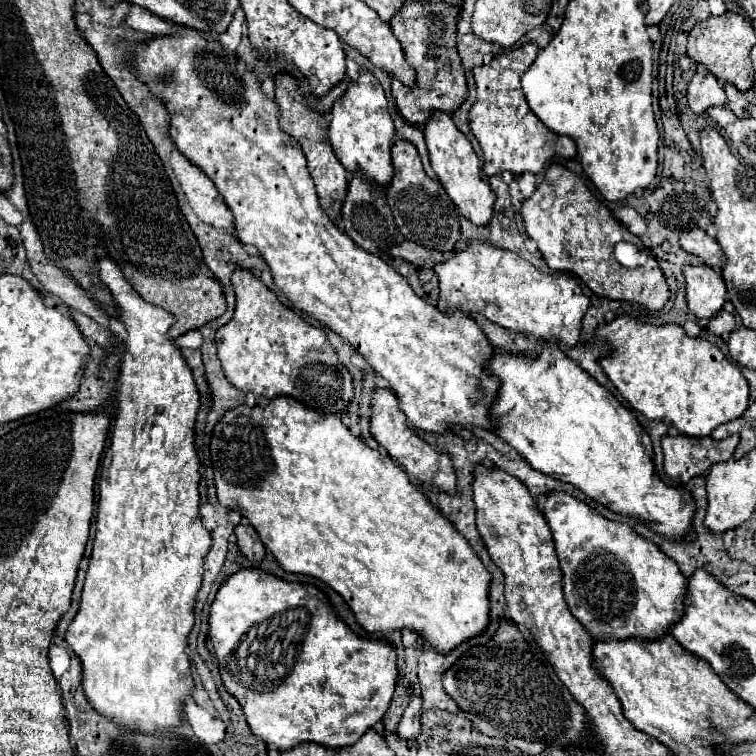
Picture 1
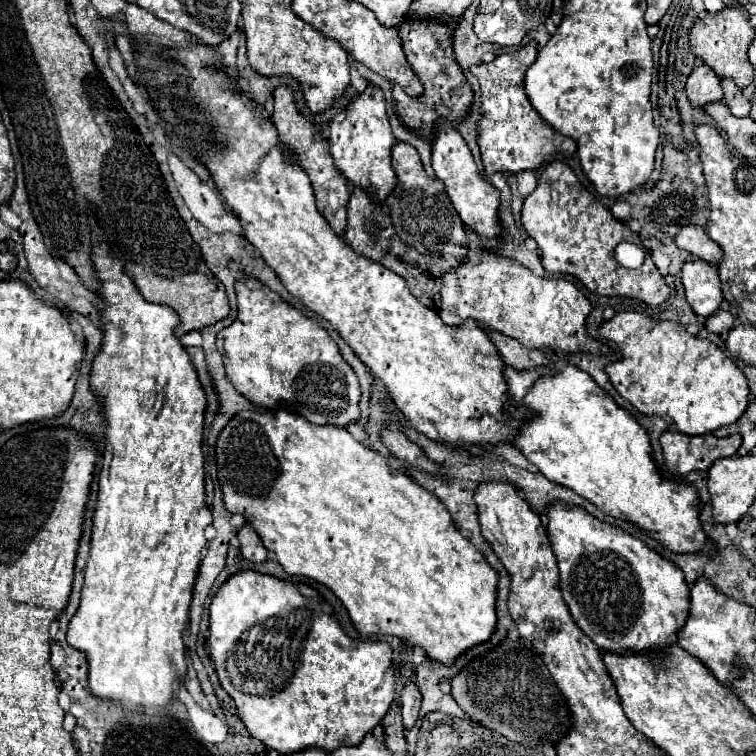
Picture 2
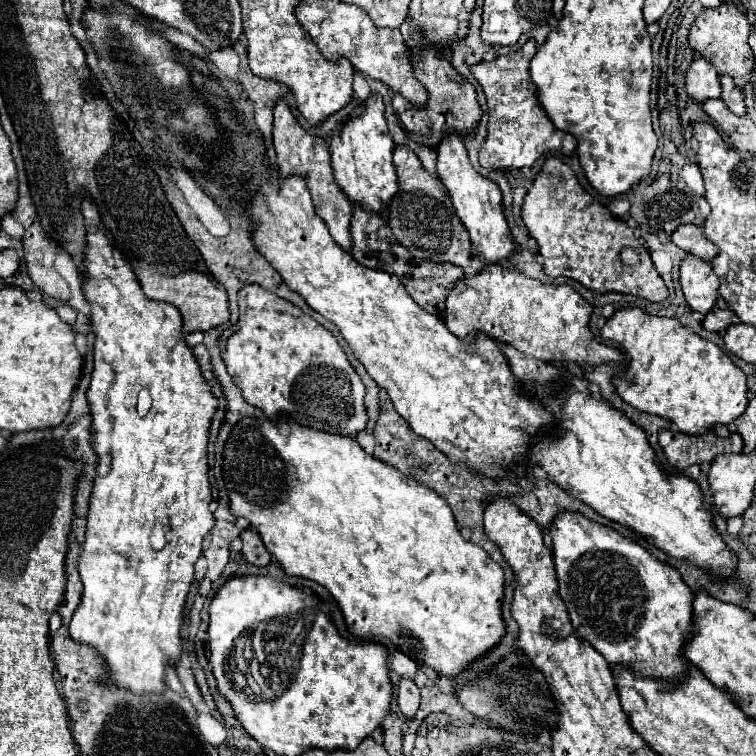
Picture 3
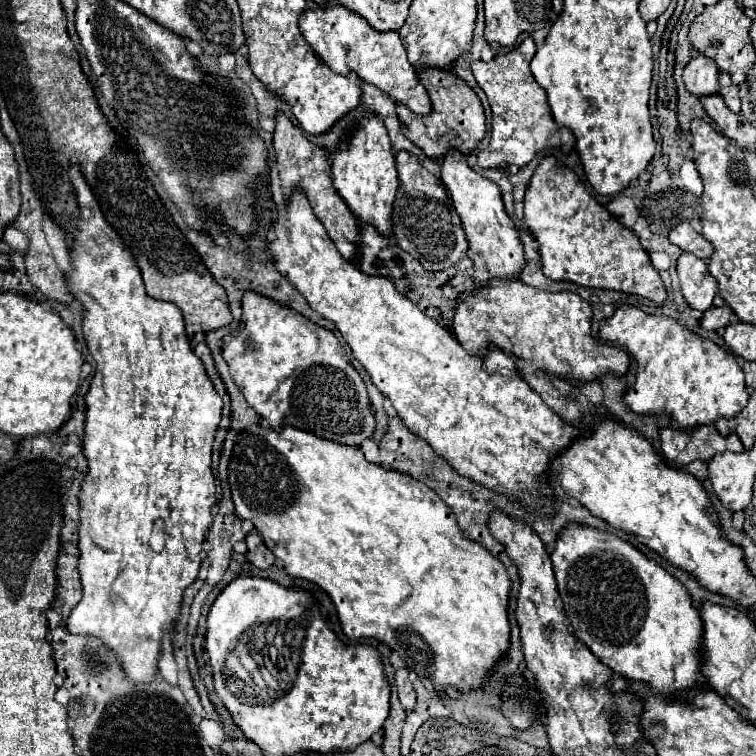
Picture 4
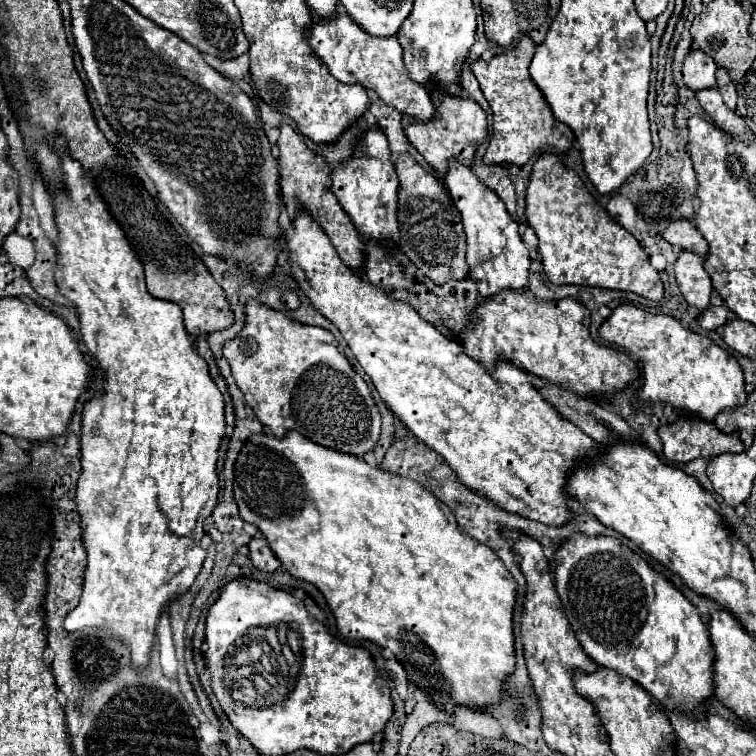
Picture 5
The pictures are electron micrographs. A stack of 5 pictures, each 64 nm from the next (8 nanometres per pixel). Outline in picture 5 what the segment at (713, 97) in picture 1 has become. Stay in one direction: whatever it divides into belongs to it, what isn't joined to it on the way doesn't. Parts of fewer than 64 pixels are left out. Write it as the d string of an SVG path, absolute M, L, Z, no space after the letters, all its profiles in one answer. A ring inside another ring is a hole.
M698 48L690 50L684 58L684 66L682 66L682 76L684 76L684 84L698 92L698 90L704 90L704 88L714 88L716 86L716 62L700 52Z

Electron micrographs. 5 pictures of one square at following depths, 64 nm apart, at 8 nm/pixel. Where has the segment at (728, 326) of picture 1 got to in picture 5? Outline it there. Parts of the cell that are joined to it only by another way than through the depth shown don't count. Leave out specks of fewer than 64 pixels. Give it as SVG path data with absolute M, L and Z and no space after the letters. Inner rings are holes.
M708 306L698 316L698 324L704 330L716 330L716 328L724 326L726 320L728 320L728 308L726 306Z

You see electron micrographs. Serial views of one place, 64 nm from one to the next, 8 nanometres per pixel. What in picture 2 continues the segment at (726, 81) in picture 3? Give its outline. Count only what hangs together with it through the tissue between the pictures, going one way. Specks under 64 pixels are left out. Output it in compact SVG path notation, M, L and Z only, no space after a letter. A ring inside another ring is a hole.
M724 78L722 80L722 90L724 90L724 104L730 108L730 112L738 118L748 116L750 112L750 100L744 96L744 92L740 88L736 88L734 80Z

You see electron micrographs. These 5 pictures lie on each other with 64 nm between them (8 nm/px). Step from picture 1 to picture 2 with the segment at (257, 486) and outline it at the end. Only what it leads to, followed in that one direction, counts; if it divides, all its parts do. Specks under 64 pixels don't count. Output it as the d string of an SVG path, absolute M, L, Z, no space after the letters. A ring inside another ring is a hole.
M244 410L236 414L228 426L218 436L216 444L216 464L218 464L218 480L224 490L224 504L226 510L232 514L242 514L248 524L258 532L268 552L274 554L274 558L280 562L280 566L290 576L306 576L312 580L318 580L320 584L328 586L338 600L348 610L348 616L354 624L354 628L360 634L388 634L398 636L402 642L408 642L412 648L422 648L424 654L440 662L442 666L452 666L466 650L488 642L490 636L496 630L496 584L498 584L498 572L484 560L484 554L476 550L470 540L466 540L460 530L454 526L450 512L440 504L438 496L428 492L426 488L418 486L408 474L402 474L400 470L392 468L384 456L378 452L364 448L360 442L352 438L352 434L344 428L334 426L316 426L310 424L306 418L292 414L288 410Z

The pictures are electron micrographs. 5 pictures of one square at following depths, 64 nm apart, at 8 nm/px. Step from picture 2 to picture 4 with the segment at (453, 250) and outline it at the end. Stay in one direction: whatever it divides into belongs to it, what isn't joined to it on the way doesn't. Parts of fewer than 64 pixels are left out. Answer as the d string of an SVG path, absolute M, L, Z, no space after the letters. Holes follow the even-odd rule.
M410 152L396 154L396 170L400 180L400 190L396 194L392 214L396 244L412 258L420 260L420 264L428 268L428 272L442 272L444 268L458 268L458 272L470 270L472 262L466 256L468 240L442 180L426 172Z

